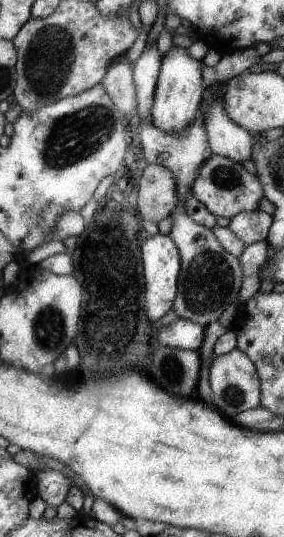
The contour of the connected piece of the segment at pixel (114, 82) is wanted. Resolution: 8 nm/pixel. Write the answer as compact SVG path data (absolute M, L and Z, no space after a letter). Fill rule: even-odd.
M118 61L112 65L112 69L108 71L107 77L102 82L116 107L129 117L130 113L137 109L134 67L127 62Z

